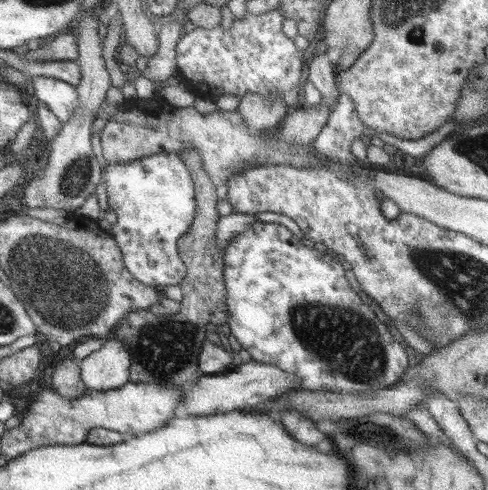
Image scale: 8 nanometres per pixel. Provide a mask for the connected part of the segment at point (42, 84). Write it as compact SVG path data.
M34 77L34 99L43 101L48 109L60 119L62 124L74 116L76 106L80 104L80 96L76 86L63 79Z

